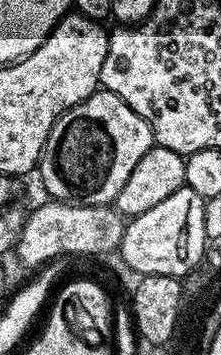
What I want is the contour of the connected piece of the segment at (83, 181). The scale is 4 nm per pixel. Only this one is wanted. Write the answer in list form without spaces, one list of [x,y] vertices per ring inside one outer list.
[[[98,89],[55,121],[41,150],[41,183],[50,200],[75,206],[112,204],[139,157],[154,146],[153,131],[115,93]]]

